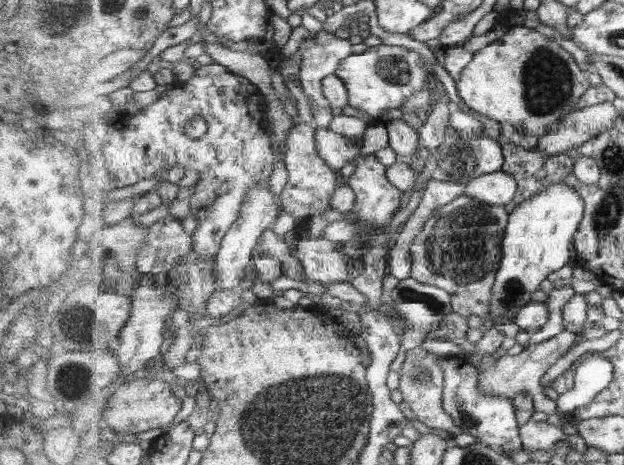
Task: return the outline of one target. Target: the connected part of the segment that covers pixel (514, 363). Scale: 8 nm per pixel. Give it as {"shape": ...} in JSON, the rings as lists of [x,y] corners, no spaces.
{"shape":[[[567,330],[553,337],[537,343],[535,345],[526,346],[525,351],[519,355],[509,355],[501,353],[498,362],[492,365],[487,371],[481,371],[480,390],[484,394],[495,394],[496,396],[505,396],[514,398],[517,394],[528,392],[534,398],[534,408],[536,411],[542,411],[546,415],[555,415],[558,413],[558,405],[545,392],[541,386],[541,379],[545,377],[545,373],[561,359],[565,357],[565,353],[571,349],[571,345],[575,345],[575,333]]]}

